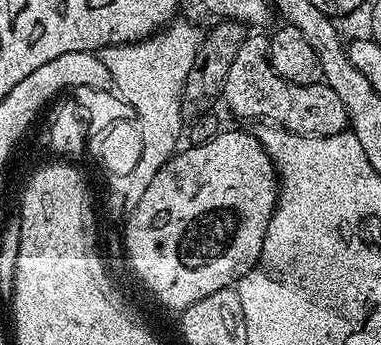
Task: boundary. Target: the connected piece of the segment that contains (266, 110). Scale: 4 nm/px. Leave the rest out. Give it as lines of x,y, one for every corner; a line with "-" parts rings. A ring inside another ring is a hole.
247,32
232,67
228,67
228,79
222,84
221,100
238,117
247,117
257,123
269,123
285,129
287,133
299,133
305,137
327,137
343,132
348,122
344,103
332,87
325,83
297,85
286,81
270,66
270,38
265,32

